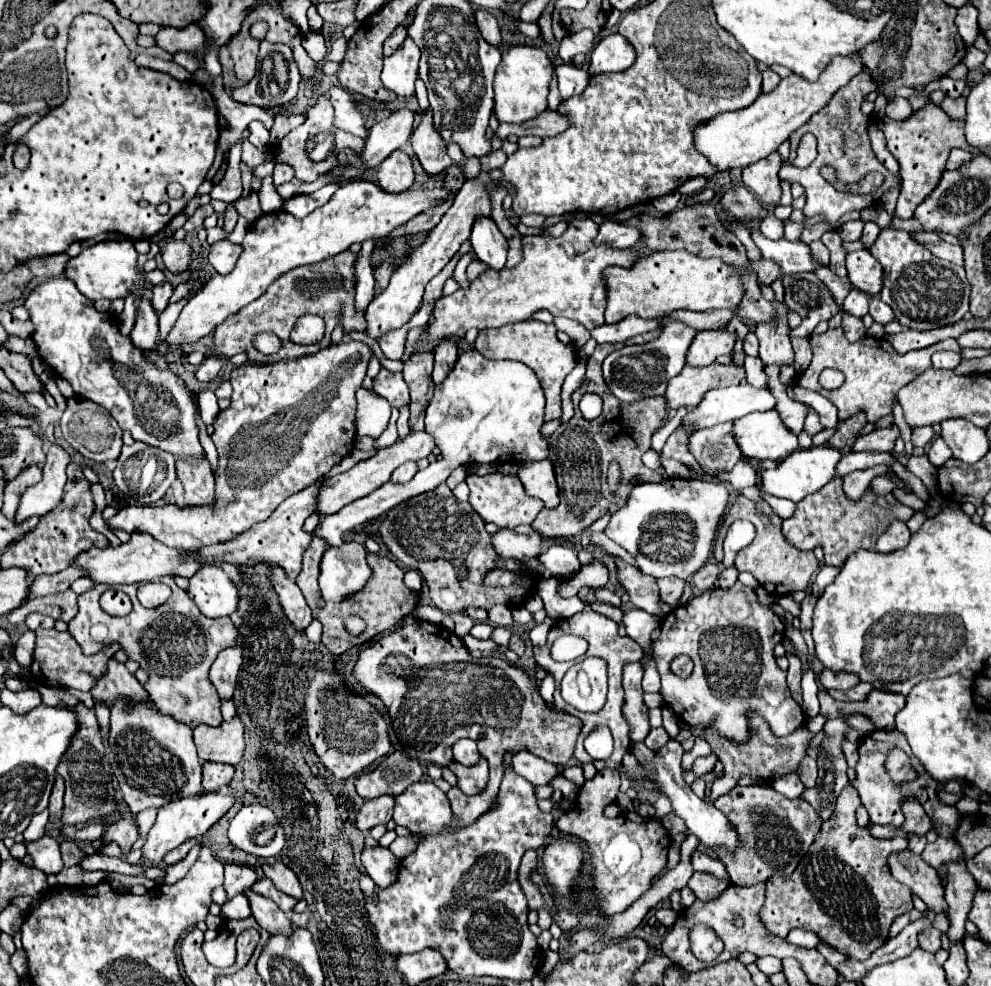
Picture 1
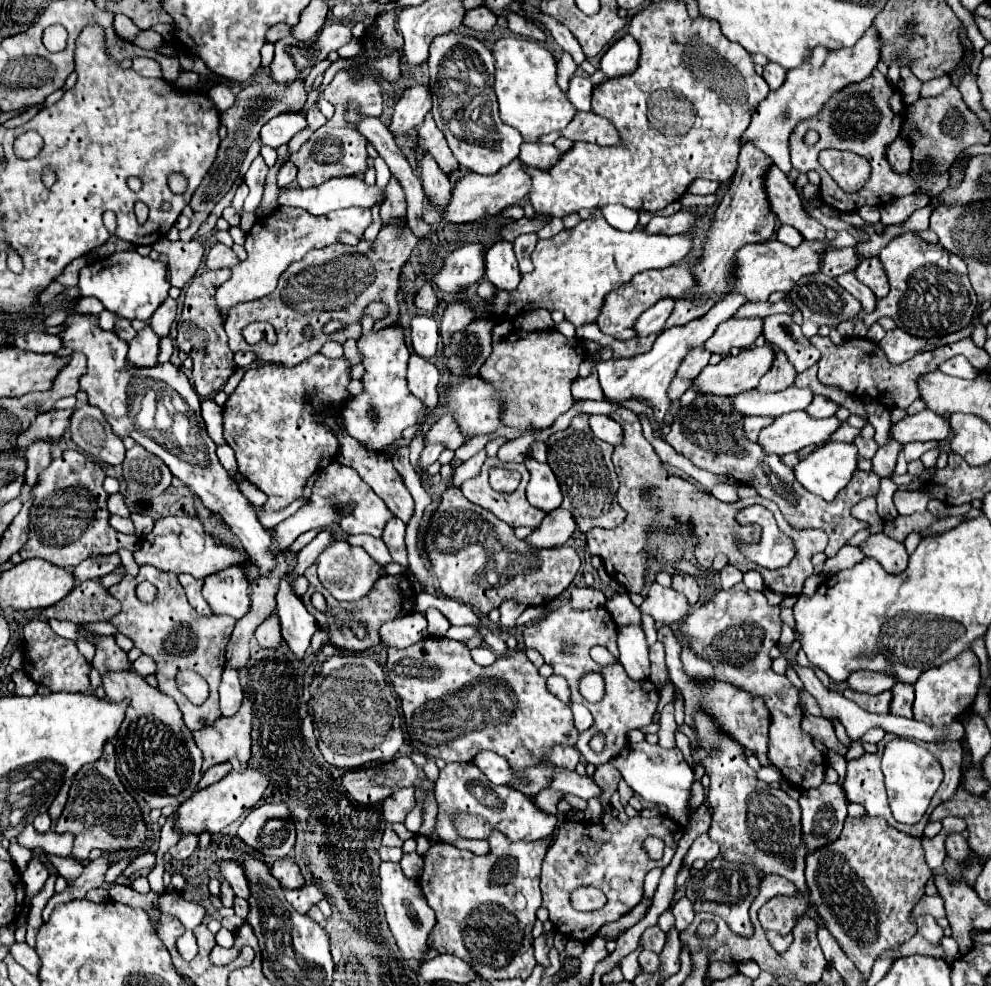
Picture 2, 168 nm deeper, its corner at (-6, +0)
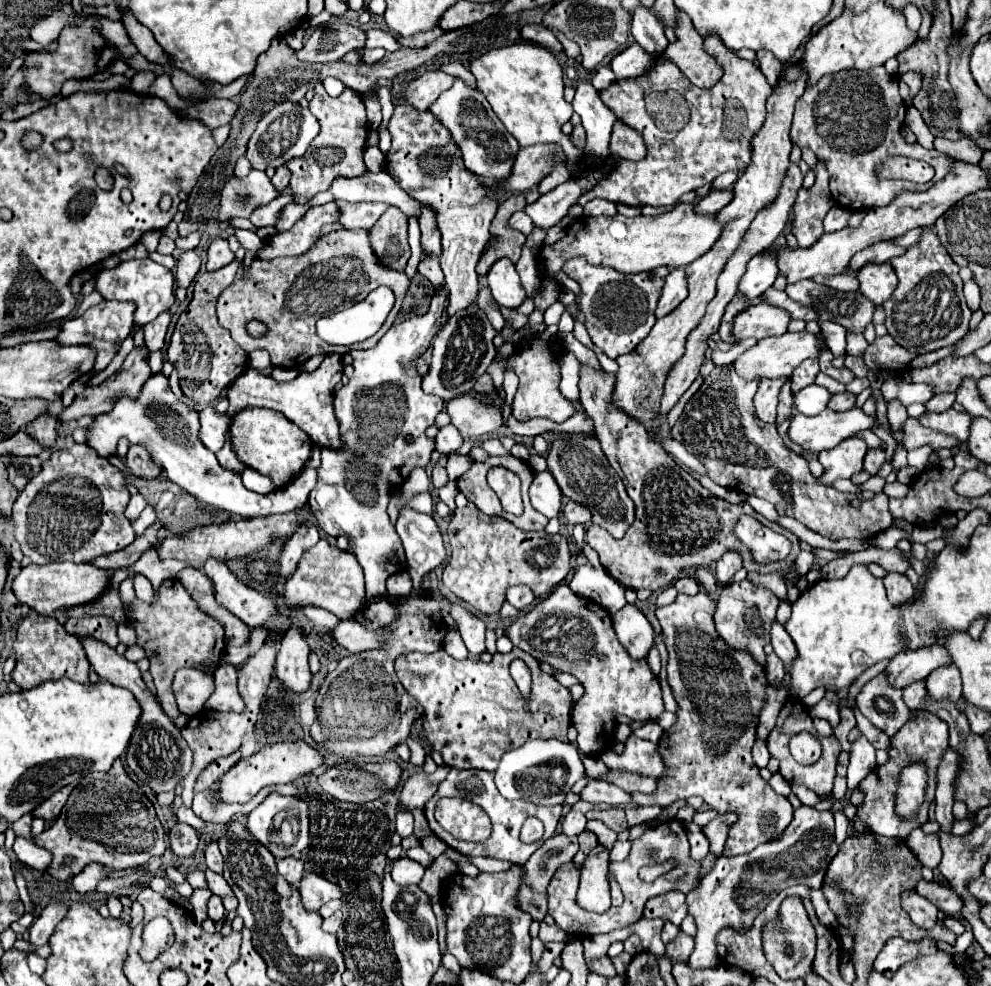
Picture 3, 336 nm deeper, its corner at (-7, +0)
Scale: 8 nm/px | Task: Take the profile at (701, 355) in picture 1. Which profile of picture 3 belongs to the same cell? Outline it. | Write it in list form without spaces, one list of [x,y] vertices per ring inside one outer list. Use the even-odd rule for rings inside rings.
[[[754,304],[748,310],[742,310],[736,316],[736,322],[732,326],[732,336],[736,338],[736,342],[746,340],[746,338],[754,338],[754,340],[762,340],[768,336],[776,336],[776,334],[784,334],[788,328],[790,316],[788,312],[784,314],[784,310],[778,310],[772,304]]]

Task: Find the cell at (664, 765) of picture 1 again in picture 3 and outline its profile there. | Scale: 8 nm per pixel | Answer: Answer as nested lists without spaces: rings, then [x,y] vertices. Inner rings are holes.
[[[634,734],[628,738],[626,750],[622,754],[606,752],[602,756],[602,762],[610,770],[624,770],[624,772],[632,772],[638,776],[648,776],[648,778],[654,778],[656,782],[664,778],[666,768],[668,768],[666,762],[660,758],[658,744],[642,740]]]

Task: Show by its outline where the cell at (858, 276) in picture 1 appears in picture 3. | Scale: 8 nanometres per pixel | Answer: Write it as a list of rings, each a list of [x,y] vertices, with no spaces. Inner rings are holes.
[[[888,262],[862,266],[856,276],[860,280],[860,292],[876,306],[886,302],[898,284],[898,278],[896,278],[892,266],[888,266]]]

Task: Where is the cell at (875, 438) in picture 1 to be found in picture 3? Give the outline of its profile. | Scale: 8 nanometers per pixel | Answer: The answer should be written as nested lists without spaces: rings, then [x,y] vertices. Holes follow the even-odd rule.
[[[946,410],[942,414],[934,414],[934,412],[924,412],[918,422],[922,426],[928,426],[932,430],[938,430],[942,434],[952,434],[956,436],[960,442],[968,440],[968,428],[972,422],[972,416],[968,412],[956,412],[956,410]]]

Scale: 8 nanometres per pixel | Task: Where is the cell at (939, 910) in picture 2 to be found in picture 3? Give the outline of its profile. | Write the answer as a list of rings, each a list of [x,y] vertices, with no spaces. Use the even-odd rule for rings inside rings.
[[[918,882],[916,892],[924,898],[928,898],[940,912],[948,914],[948,916],[960,916],[960,908],[962,908],[962,898],[952,890],[952,888],[944,888],[936,882]]]

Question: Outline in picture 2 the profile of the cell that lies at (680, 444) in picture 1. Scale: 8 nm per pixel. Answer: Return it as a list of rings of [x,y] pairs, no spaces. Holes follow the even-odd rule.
[[[697,394],[697,398],[691,404],[693,408],[687,408],[681,412],[679,418],[671,422],[671,432],[665,436],[665,442],[675,448],[675,452],[689,458],[697,468],[709,470],[713,474],[725,474],[741,484],[753,486],[759,496],[773,500],[785,520],[797,528],[821,528],[827,532],[829,543],[824,551],[828,558],[837,554],[843,544],[855,536],[855,532],[869,528],[867,522],[861,522],[851,516],[851,508],[867,498],[875,496],[879,492],[879,476],[873,472],[861,472],[857,470],[851,478],[851,482],[839,490],[833,502],[825,502],[823,498],[807,492],[795,478],[793,468],[785,466],[777,454],[767,454],[757,442],[751,442],[743,432],[743,414],[739,414],[733,406],[733,400],[729,396],[713,396],[713,394]]]

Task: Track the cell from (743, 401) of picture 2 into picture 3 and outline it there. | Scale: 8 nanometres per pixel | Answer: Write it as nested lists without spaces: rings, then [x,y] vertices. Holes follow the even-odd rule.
[[[806,386],[804,390],[800,390],[800,394],[792,394],[792,402],[794,402],[794,410],[806,416],[814,416],[820,414],[826,408],[826,402],[830,400],[830,392],[822,386]]]

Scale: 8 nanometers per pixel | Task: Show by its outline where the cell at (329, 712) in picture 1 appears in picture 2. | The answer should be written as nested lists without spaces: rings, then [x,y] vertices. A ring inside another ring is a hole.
[[[339,654],[323,662],[321,674],[313,678],[311,686],[311,700],[309,700],[309,716],[313,718],[317,746],[323,754],[323,758],[341,770],[353,770],[361,768],[369,762],[389,762],[395,758],[399,748],[403,746],[405,738],[401,732],[401,716],[399,716],[399,702],[395,698],[393,686],[387,678],[385,668],[381,662],[373,660],[371,656],[363,654]]]

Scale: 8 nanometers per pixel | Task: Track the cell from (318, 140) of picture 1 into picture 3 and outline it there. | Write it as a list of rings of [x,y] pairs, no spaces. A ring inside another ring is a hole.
[[[322,84],[314,88],[314,100],[310,102],[310,112],[320,122],[320,134],[314,138],[308,154],[304,158],[292,158],[288,170],[292,172],[290,188],[298,204],[304,204],[314,194],[326,190],[336,176],[362,176],[366,172],[364,164],[364,142],[368,134],[364,98],[352,88],[346,88],[338,98],[330,98]]]

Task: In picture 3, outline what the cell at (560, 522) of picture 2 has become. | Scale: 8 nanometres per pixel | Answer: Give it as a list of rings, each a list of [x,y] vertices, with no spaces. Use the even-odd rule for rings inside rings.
[[[566,502],[562,506],[562,516],[572,526],[576,526],[576,524],[590,524],[590,512],[588,512],[588,508],[584,508],[584,506],[576,504],[576,502]]]

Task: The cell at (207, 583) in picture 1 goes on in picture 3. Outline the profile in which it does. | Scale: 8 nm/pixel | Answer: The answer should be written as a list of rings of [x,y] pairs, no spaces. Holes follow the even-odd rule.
[[[210,560],[210,562],[206,562],[204,570],[206,570],[206,576],[214,582],[216,602],[218,602],[222,608],[226,608],[228,612],[232,612],[236,618],[240,618],[244,624],[248,624],[250,628],[256,628],[256,626],[266,626],[266,628],[270,628],[270,630],[274,628],[274,636],[278,636],[278,634],[282,634],[282,632],[290,626],[288,616],[276,612],[276,602],[274,602],[274,598],[264,596],[262,592],[258,592],[258,590],[250,588],[248,584],[244,584],[226,564],[216,562],[216,560]]]

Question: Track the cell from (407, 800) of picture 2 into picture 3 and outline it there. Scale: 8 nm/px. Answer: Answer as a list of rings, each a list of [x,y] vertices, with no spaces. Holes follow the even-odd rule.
[[[440,766],[434,774],[424,774],[422,770],[412,774],[400,792],[400,804],[404,810],[410,812],[414,808],[424,808],[424,804],[434,796],[436,786],[446,778],[448,770],[450,766]]]

